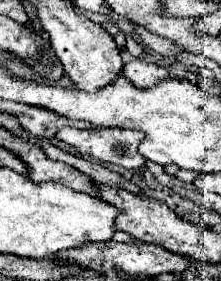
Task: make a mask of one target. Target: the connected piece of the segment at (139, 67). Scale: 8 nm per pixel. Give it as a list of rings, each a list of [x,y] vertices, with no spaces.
[[[133,59],[123,65],[123,75],[137,87],[151,87],[161,79],[169,77],[169,71],[159,65],[151,65],[147,61]]]

